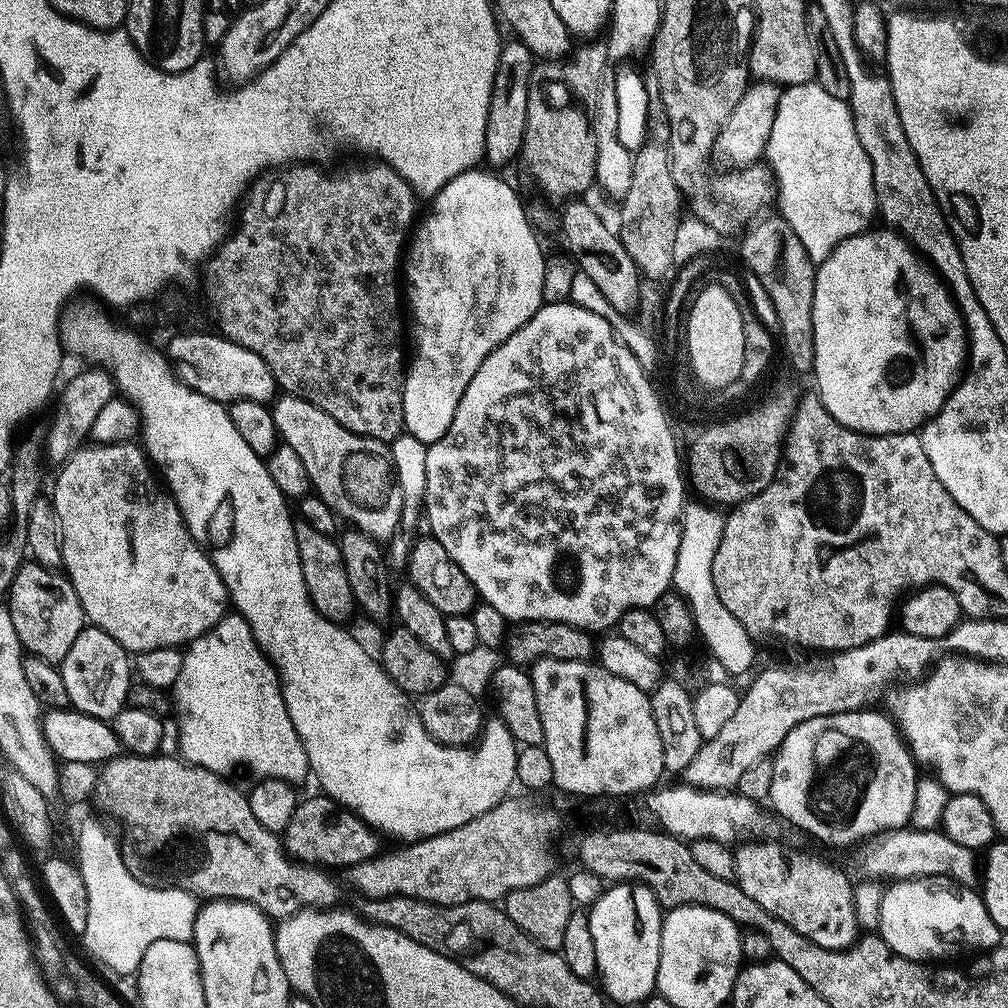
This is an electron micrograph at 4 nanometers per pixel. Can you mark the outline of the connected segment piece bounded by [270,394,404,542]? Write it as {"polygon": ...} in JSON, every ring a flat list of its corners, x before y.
{"polygon":[[277,395,270,407,281,441,302,457,310,474,312,492,320,496,341,521,349,520,351,527,370,538,391,541,402,528,404,495,389,445,346,430,346,426,334,422,326,410,318,410,318,406,300,396]]}

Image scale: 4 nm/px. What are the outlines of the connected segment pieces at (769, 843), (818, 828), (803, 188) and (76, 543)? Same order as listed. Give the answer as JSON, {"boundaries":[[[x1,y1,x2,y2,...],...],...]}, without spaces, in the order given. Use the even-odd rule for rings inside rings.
{"boundaries":[[[756,838,735,849,736,884,762,910,774,914,774,918,782,918,802,938,826,950,842,950,855,944,861,927,856,920,856,907,852,905,853,881,848,881,846,873,820,856,768,839]],[[876,710,810,718,810,722,794,726,774,753,774,782,768,795,773,810,794,827,809,832,814,839,832,848,848,848,885,832,895,832,912,819,918,765,912,759,912,751,905,744,895,720,883,711,872,711]],[[790,84,781,91,778,114,774,114,774,130,770,130,766,164,775,176,779,215,783,216,790,230,798,234,798,242,806,246,806,254,817,266,830,258,830,254,846,238,869,231,873,223,871,220,877,219,872,163,870,158,866,158,866,150,862,150,862,142,858,142,852,109,847,100,826,94,820,84]],[[132,442,123,444,89,443,87,446,77,448,65,464,59,465,57,472,60,473,56,476,56,489,51,490,50,497,62,524,62,536,60,537,62,568,78,594,78,602,82,602,82,610,91,627,101,628,106,634,110,634,110,638,114,638,114,642,121,644,129,654,139,654,153,652,159,648,187,646,193,640,197,640,199,636,206,635,226,615,230,608,230,601,226,586,222,582,222,574,218,574,211,555,190,534,176,505,176,499,158,479,143,447]]]}

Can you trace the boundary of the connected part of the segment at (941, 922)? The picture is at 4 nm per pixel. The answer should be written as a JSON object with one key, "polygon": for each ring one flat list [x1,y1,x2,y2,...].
{"polygon":[[919,876,911,882,892,882,887,885,880,907,878,934,895,948,899,956,932,958,928,956,960,956,963,952,975,953,1001,943,1002,933,984,909,983,899,978,898,965,885,957,884,949,876]]}

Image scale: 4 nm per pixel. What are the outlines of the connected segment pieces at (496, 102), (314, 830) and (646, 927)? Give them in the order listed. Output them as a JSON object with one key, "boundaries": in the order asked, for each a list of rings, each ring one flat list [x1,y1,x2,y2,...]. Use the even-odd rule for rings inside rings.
{"boundaries":[[[519,38,505,43,500,49,498,70,494,74,494,86,490,98,490,114,486,124,484,160,493,169,500,170,503,164,521,155,526,138,526,106,530,99,530,74,536,69,537,57]],[[323,794,315,795,297,803,289,825,282,833,285,852,301,864,323,866,328,870,344,870,358,862,375,858,382,848,376,829,349,808,342,807,338,801]],[[616,882,605,887,604,893,587,909,590,934,594,937,594,958,598,958,598,984,605,997,613,1005,639,1005,656,992,658,978,658,958,664,917,656,895,644,884]]]}

